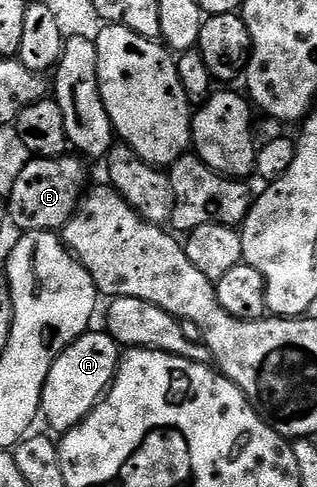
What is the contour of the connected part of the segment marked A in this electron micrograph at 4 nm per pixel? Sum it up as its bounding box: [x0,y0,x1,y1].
[40,331,121,435]

